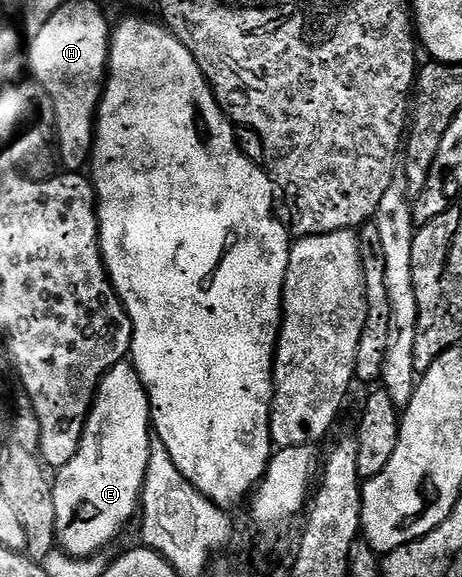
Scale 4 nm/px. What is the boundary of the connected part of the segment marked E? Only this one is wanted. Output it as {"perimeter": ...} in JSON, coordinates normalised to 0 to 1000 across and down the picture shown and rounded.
{"perimeter":[[[264,624],[236,640],[203,695],[206,716],[216,731],[199,764],[184,763],[119,828],[128,939],[152,965],[206,967],[292,899],[329,795],[333,711],[292,631]]]}

